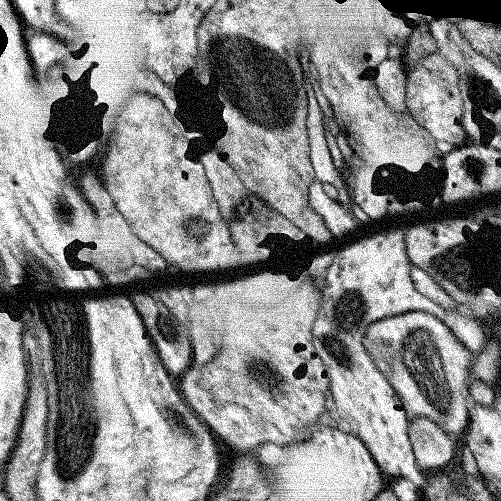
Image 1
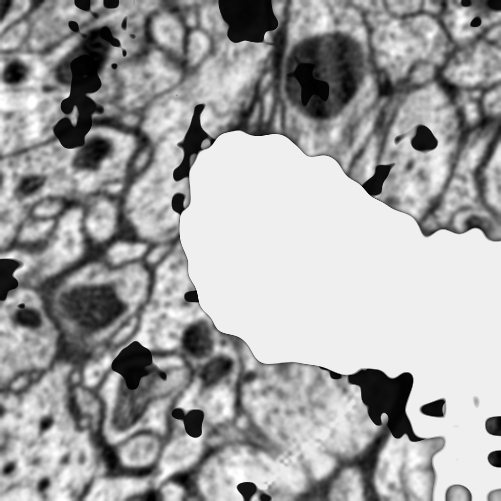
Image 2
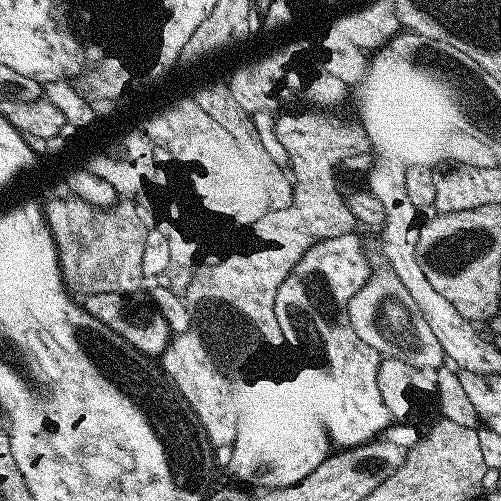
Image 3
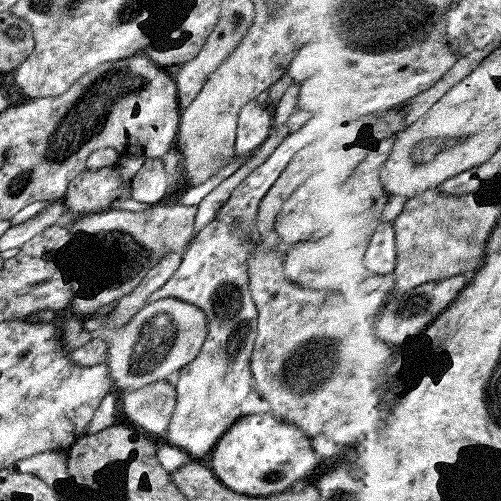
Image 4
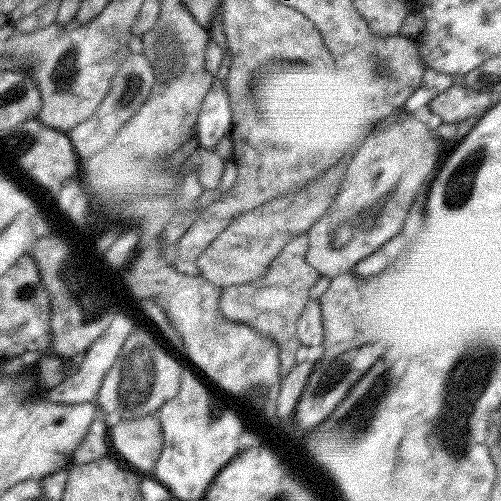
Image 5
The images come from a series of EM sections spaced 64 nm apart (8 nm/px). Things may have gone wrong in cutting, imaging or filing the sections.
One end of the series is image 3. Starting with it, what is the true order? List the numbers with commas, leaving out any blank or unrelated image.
3, 5, 4, 1, 2

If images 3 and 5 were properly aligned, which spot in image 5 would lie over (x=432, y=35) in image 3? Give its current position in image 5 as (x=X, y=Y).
(x=5, y=123)

